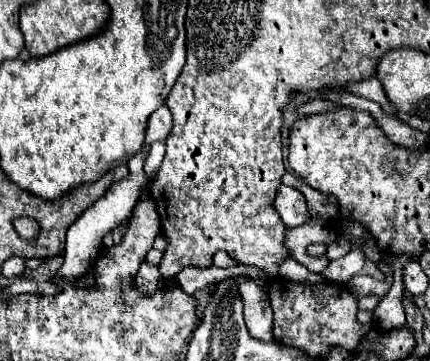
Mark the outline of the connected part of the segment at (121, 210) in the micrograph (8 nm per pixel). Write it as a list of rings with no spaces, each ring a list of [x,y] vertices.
[[[143,144],[141,150],[139,150],[139,154],[135,154],[135,156],[127,162],[127,166],[129,166],[129,176],[127,176],[125,180],[113,184],[113,186],[107,190],[107,194],[105,194],[103,198],[99,198],[89,210],[85,210],[85,212],[75,220],[75,224],[69,228],[69,232],[67,232],[67,248],[65,248],[65,264],[63,264],[63,268],[55,274],[55,278],[67,278],[67,280],[71,280],[71,278],[83,276],[83,272],[87,272],[87,268],[89,268],[89,266],[93,264],[93,260],[97,258],[97,246],[99,246],[101,238],[103,238],[109,230],[117,228],[119,224],[123,224],[123,222],[131,216],[131,212],[133,212],[133,208],[135,208],[137,200],[139,200],[139,190],[141,190],[141,186],[147,182],[147,180],[145,180],[145,174],[143,174],[143,164],[145,164],[145,160],[147,160],[147,156],[149,156],[149,150],[151,150],[151,146],[149,146],[149,144]]]

